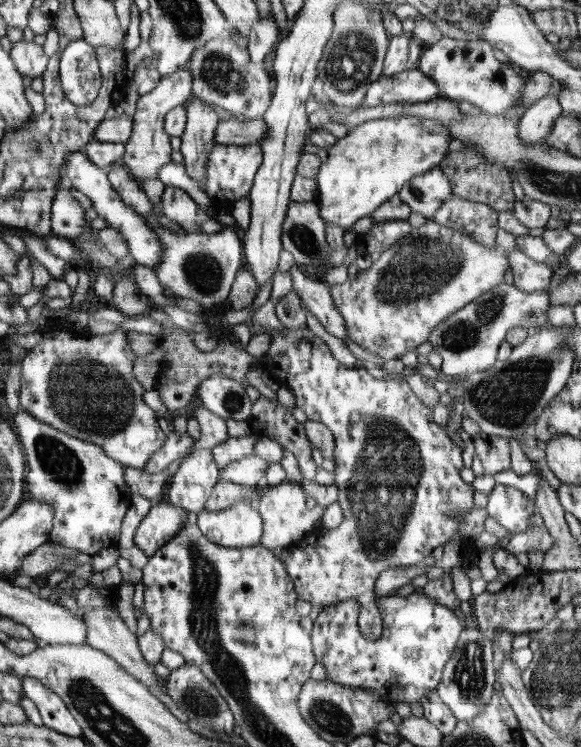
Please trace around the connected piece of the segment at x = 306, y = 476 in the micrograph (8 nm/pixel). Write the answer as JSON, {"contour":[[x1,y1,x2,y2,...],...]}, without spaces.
{"contour":[[261,395,259,399,252,403,251,415,247,420,250,430,258,437,268,437,275,440,282,448,294,453,297,458,301,472,301,484,314,482,316,476,316,462,312,459,312,447,307,434,305,433,304,423,298,422,291,411,284,405,278,405]]}

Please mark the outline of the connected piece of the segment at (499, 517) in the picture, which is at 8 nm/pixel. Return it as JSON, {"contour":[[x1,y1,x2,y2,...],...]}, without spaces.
{"contour":[[496,483,489,493,486,510,500,526,516,535,528,531,530,516,536,512,536,502,528,500,514,487]]}

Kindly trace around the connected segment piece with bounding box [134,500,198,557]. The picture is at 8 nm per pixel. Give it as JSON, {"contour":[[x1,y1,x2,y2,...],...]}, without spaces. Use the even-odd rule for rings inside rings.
{"contour":[[162,500,158,505,151,506,142,518,140,526,136,528,134,543,150,557,162,549,162,546,166,546,166,542,176,538,180,528,184,528,186,523,193,519,198,521,192,512]]}

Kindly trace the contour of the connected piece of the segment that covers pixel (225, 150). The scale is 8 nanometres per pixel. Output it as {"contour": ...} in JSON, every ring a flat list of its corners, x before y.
{"contour":[[216,144,211,150,207,162,207,181,200,187,208,198,220,209,227,212,234,210,234,203,247,197,253,187,254,177,264,160,264,151,260,144,236,146,231,144]]}

